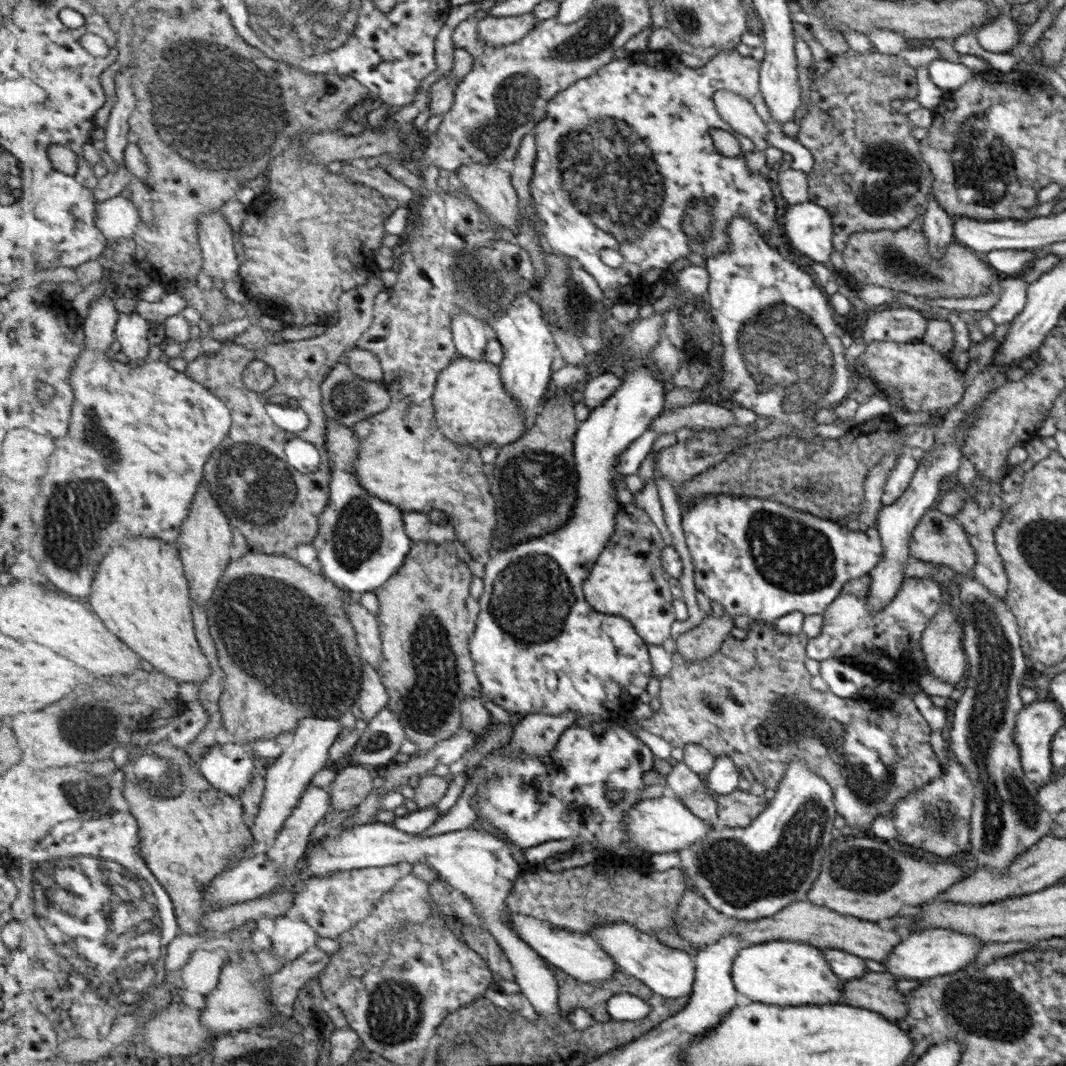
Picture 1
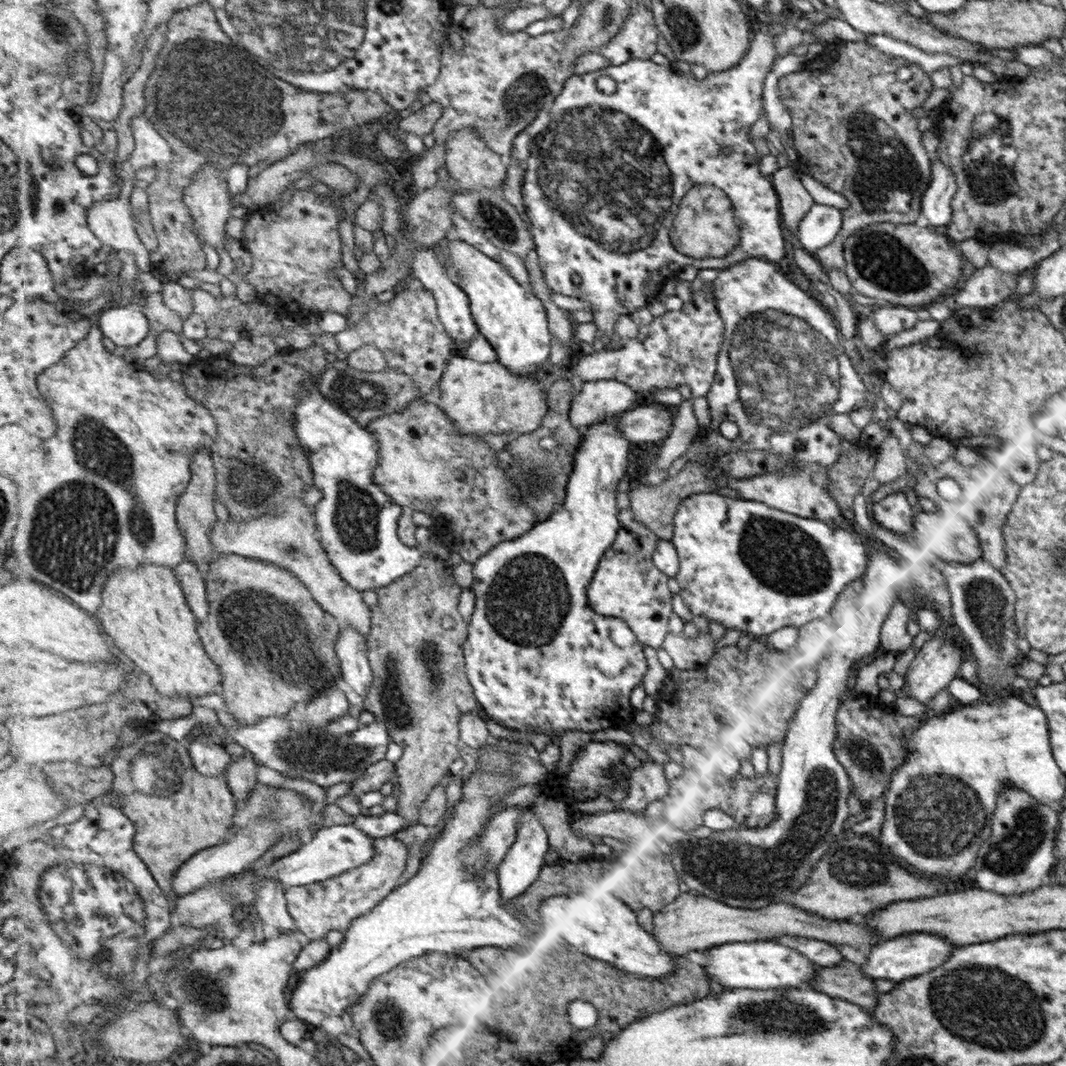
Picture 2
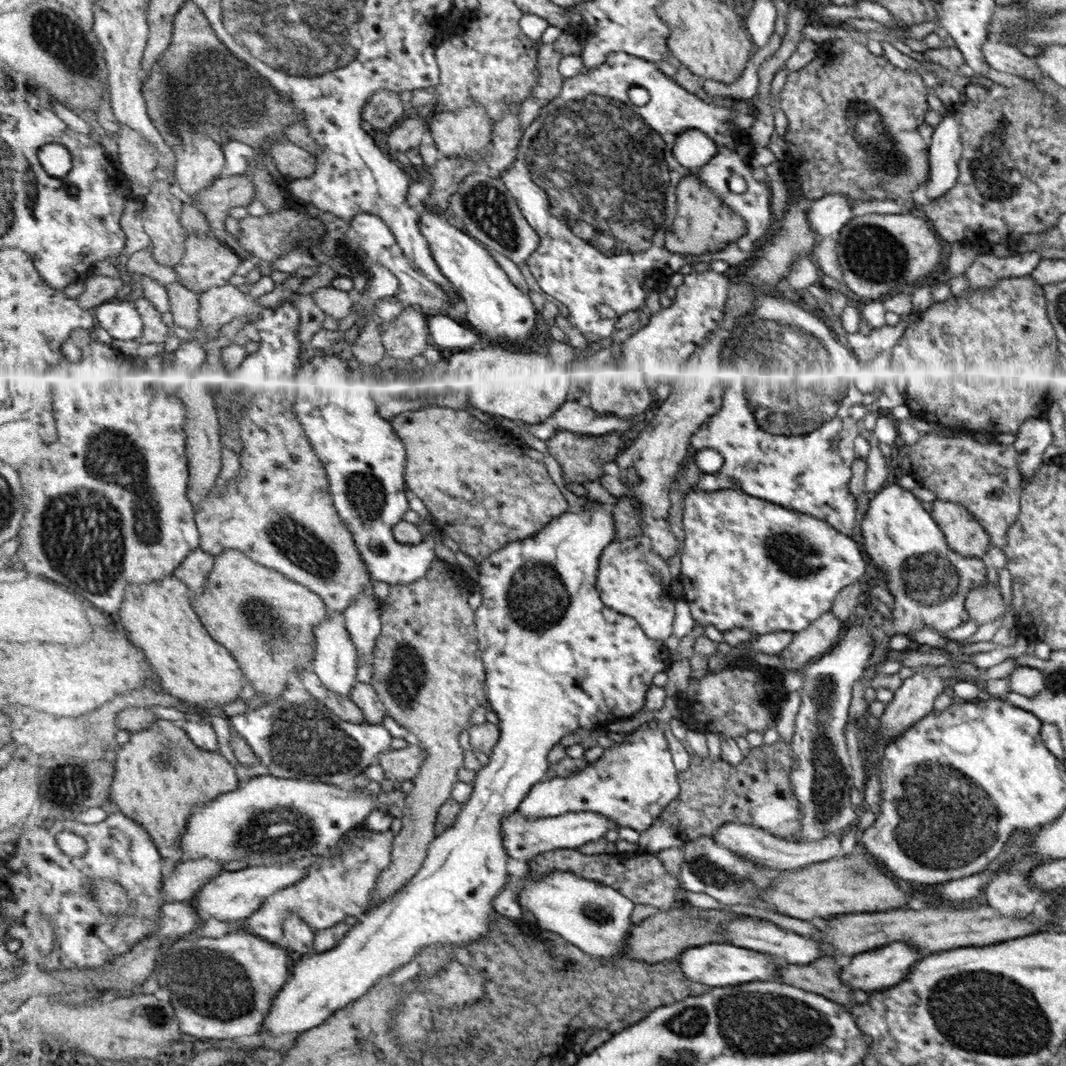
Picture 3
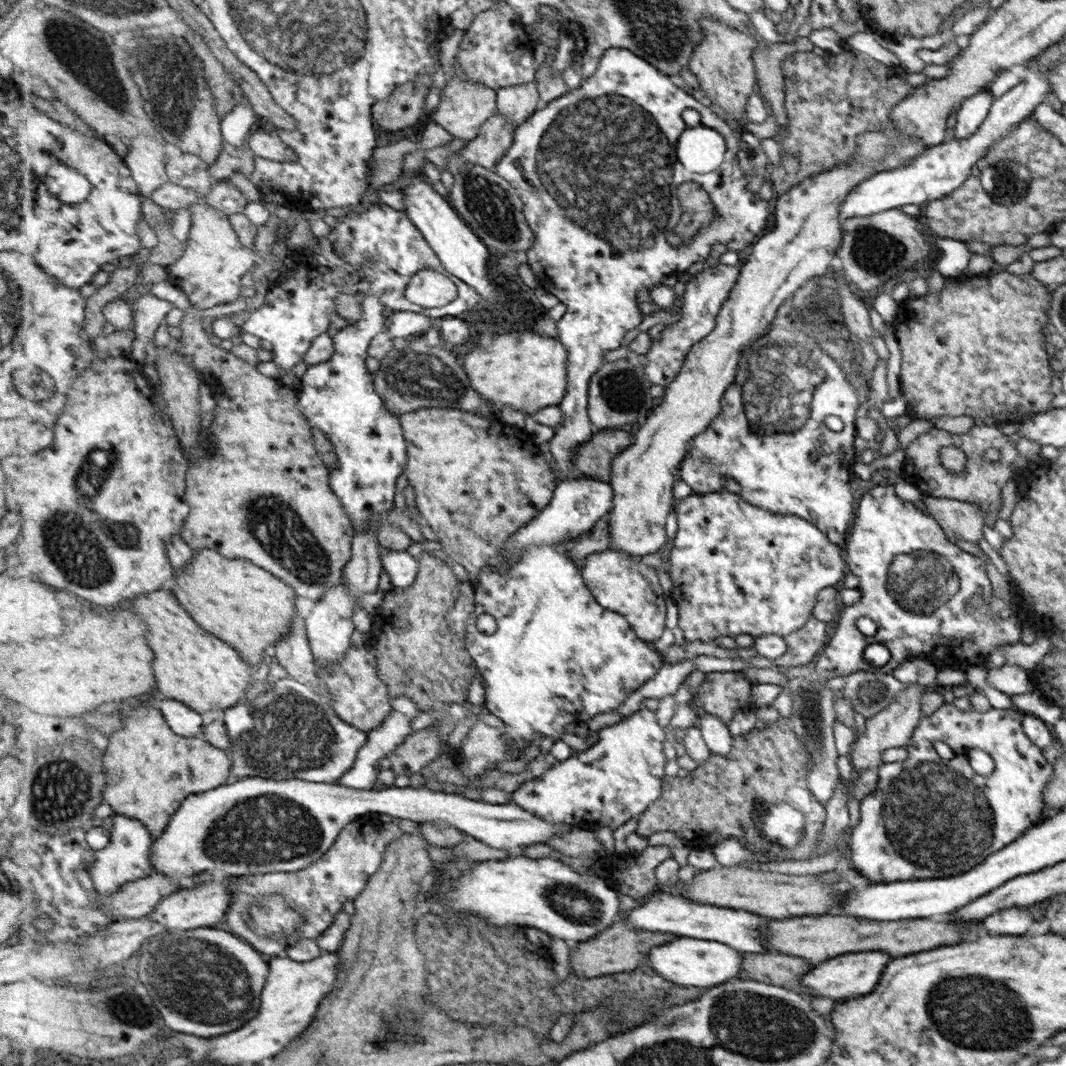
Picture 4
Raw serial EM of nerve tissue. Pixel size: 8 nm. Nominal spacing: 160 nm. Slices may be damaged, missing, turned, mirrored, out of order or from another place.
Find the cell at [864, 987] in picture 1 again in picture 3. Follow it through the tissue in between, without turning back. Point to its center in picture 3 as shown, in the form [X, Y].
[823, 976]

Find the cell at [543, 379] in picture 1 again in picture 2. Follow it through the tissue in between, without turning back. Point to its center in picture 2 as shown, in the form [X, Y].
[518, 323]

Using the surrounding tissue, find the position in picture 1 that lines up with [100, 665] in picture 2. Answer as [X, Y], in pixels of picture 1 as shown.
[103, 662]

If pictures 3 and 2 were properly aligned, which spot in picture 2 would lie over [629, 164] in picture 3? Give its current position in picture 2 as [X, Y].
[633, 167]

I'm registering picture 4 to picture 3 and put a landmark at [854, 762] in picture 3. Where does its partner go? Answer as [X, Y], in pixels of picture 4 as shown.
[847, 762]

